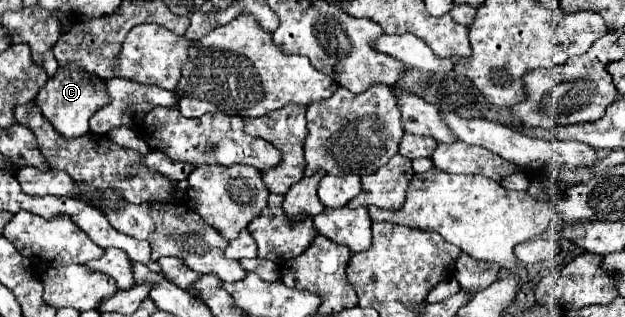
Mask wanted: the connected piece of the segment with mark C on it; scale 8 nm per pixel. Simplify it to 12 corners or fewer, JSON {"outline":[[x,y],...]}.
{"outline":[[78,64],[58,66],[36,96],[68,140],[90,130],[106,82]]}

